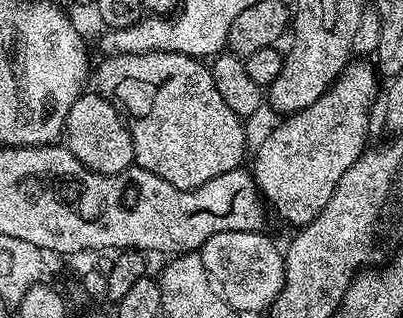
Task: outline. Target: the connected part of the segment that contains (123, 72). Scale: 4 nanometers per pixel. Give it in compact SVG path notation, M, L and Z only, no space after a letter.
M149 51L144 55L112 55L101 61L97 94L122 112L134 142L137 166L185 191L243 166L243 116L224 105L220 89L216 89L216 81L203 60L175 51Z

